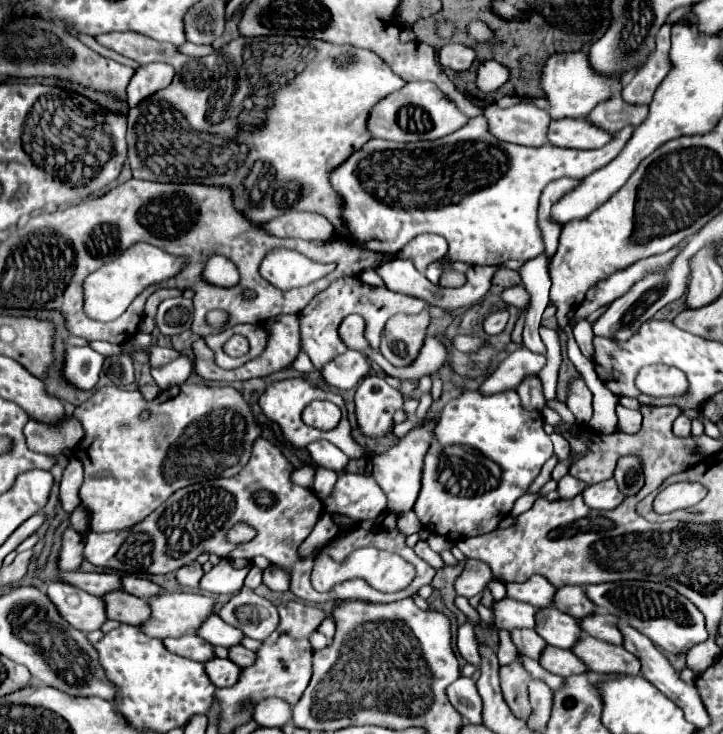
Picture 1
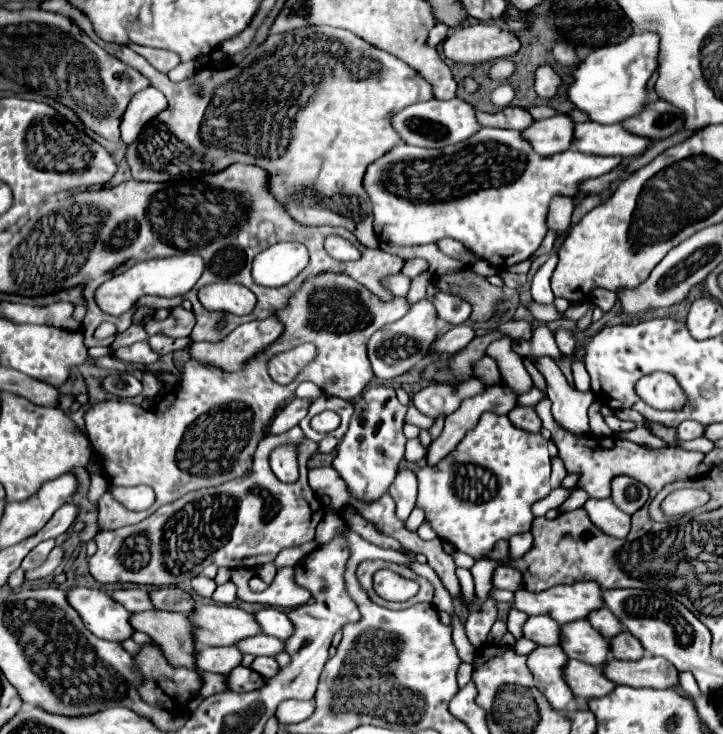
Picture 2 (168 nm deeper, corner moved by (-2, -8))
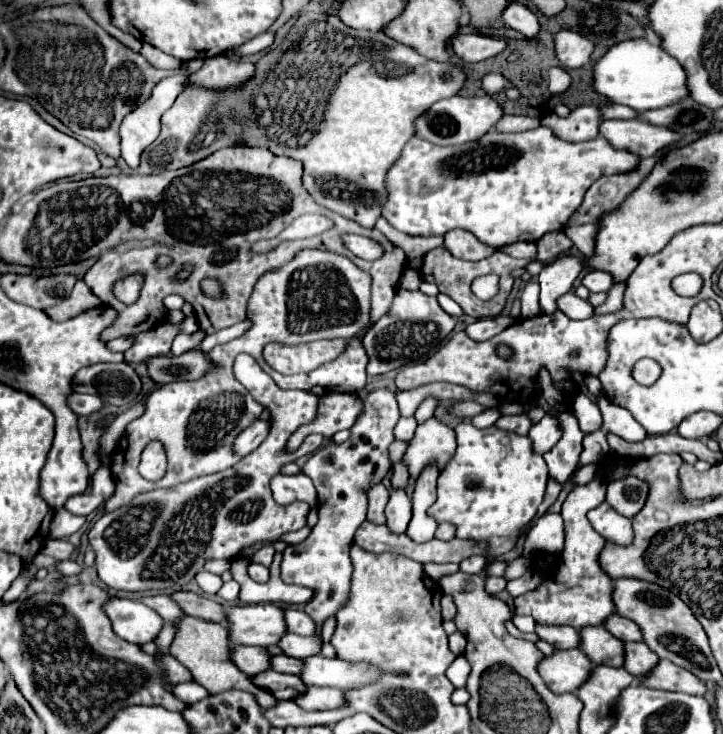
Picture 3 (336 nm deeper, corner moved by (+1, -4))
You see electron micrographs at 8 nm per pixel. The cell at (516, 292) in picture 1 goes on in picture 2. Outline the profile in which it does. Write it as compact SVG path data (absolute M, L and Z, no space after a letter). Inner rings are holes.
M530 302L528 308L532 310L534 318L540 320L540 322L554 322L554 320L564 320L564 314L556 310L554 304L536 304L536 302Z

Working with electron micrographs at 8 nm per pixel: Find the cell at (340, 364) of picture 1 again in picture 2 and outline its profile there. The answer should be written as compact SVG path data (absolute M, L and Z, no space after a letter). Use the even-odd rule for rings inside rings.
M300 398L290 400L278 412L278 416L272 420L272 424L266 430L266 436L270 436L270 434L276 436L276 434L282 434L282 432L290 430L292 426L296 426L306 416L306 412L308 412L308 400L300 400Z

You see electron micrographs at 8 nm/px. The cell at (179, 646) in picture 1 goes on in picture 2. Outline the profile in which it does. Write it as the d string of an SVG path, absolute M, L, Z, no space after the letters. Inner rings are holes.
M228 646L228 648L200 648L200 652L196 652L196 660L200 664L200 668L208 670L208 672L218 672L218 674L230 674L236 666L242 664L242 652L236 646Z

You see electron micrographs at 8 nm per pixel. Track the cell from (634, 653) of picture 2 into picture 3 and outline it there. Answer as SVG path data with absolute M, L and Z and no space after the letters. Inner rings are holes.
M625 642L625 664L623 668L631 674L631 676L643 676L647 674L653 664L657 664L659 658L655 656L655 652L651 652L643 642Z

